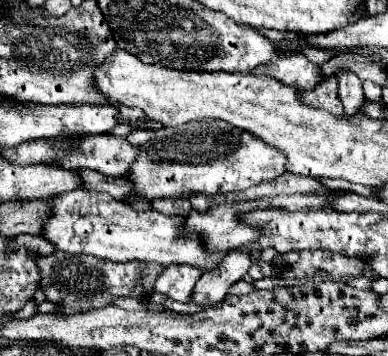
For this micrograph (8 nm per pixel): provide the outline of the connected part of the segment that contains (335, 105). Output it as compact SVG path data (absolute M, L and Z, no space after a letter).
M329 76L323 84L319 84L311 92L299 92L299 98L311 108L329 110L335 116L343 114L343 106L341 106L339 96L337 96L337 78L335 76Z

